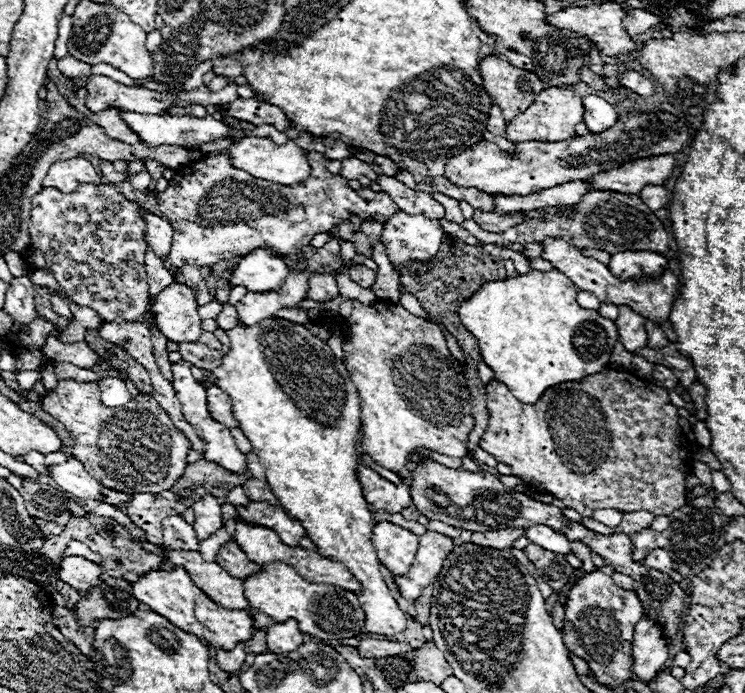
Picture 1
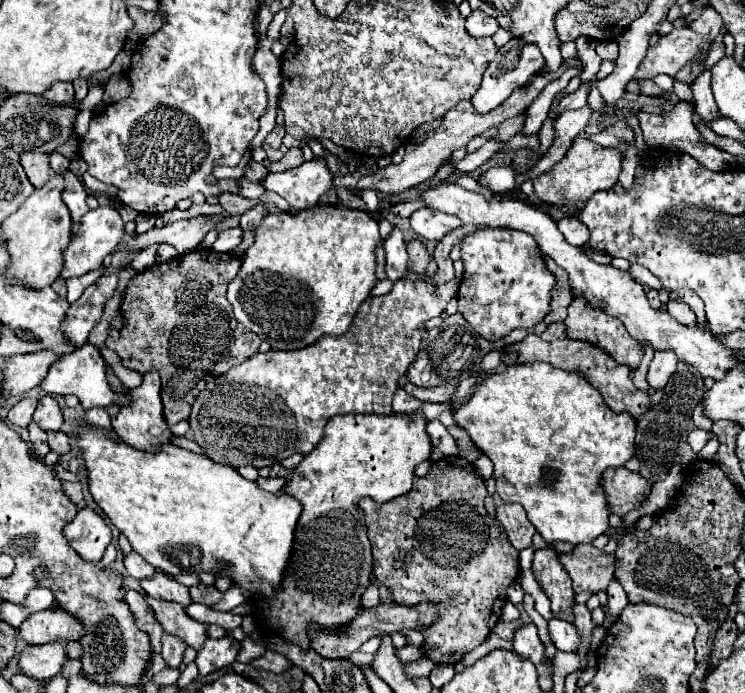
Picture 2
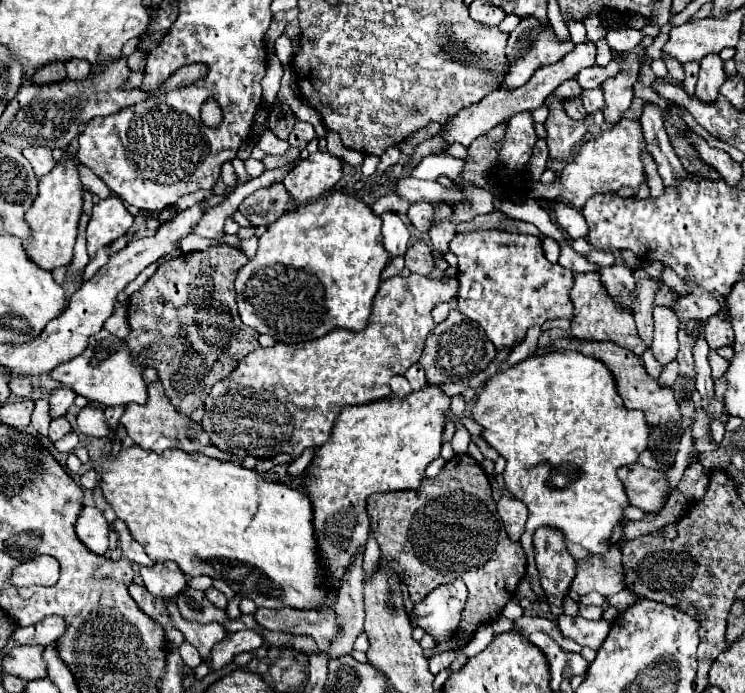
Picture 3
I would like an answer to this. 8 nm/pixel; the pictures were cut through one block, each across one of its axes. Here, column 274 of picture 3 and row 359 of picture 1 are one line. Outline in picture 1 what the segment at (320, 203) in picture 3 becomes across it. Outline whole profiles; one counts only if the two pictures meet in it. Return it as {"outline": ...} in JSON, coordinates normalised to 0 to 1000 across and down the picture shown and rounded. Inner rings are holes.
{"outline":[[[357,459],[341,470],[328,470],[319,462],[319,468],[306,476],[306,488],[309,505],[298,514],[298,525],[287,534],[290,557],[298,557],[298,563],[303,563],[311,574],[314,603],[319,603],[325,623],[336,635],[338,652],[349,661],[368,716],[379,724],[381,736],[387,736],[395,747],[403,747],[403,756],[413,765],[413,776],[424,785],[432,802],[462,811],[472,831],[486,840],[481,863],[491,883],[491,909],[515,918],[540,912],[545,906],[545,892],[510,828],[510,811],[497,776],[502,750],[478,690],[483,574],[464,528],[446,511],[438,494],[416,482],[416,476],[405,468],[379,459]]]}

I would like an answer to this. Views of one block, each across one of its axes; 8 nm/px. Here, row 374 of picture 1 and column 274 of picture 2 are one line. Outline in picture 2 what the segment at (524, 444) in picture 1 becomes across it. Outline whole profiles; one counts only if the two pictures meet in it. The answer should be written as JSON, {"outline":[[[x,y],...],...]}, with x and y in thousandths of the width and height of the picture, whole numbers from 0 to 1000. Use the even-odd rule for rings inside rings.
{"outline":[[[507,597],[443,603],[427,644],[408,658],[379,704],[381,713],[405,727],[405,742],[376,848],[365,860],[341,863],[344,889],[365,915],[413,938],[419,926],[413,906],[448,912],[475,895],[499,828],[499,788],[481,722],[497,716],[515,727],[545,713],[553,707],[558,670],[574,664],[577,652],[572,606],[564,597],[553,603],[537,597],[521,603]]]}

